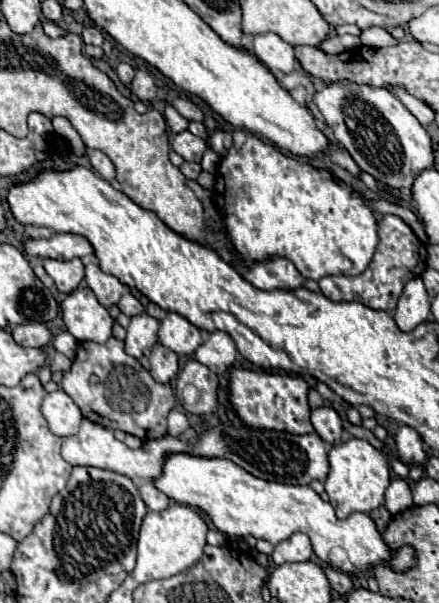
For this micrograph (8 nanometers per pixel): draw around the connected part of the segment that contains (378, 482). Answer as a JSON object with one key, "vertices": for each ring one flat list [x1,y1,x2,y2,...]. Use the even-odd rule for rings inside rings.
{"vertices":[[349,439,343,445,335,445,329,451,329,475,325,491,339,519,347,519,351,513,371,513,383,505,385,489,389,487,391,471,387,456,363,439],[389,477,389,479,387,479]]}

